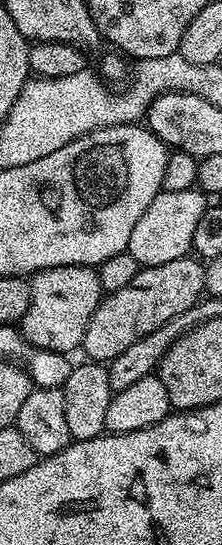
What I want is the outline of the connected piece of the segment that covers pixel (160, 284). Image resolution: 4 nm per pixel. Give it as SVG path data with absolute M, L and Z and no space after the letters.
M186 257L179 261L167 261L167 265L142 267L124 289L108 292L95 309L87 325L81 347L93 361L108 361L119 357L123 349L135 345L139 337L155 333L159 325L167 325L171 317L179 317L183 309L191 309L206 294L205 263L197 257Z

